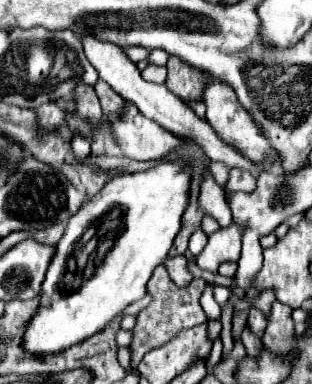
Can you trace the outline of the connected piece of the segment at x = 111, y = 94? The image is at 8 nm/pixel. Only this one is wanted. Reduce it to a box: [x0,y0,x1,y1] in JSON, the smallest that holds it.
[94,80,124,114]

